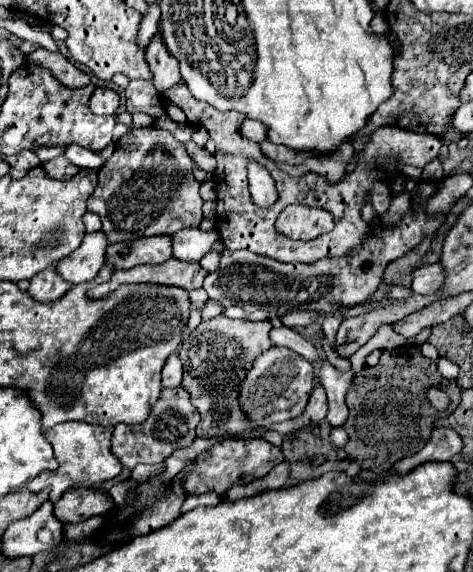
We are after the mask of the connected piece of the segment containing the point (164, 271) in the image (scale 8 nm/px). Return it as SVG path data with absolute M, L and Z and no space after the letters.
M167 260L165 264L157 266L135 266L131 270L115 270L111 274L111 280L99 286L93 286L89 290L89 298L97 300L101 296L107 296L109 292L117 290L121 284L137 284L137 282L149 282L149 284L169 284L169 286L181 286L185 290L201 288L207 272L197 262L179 262L179 260Z

